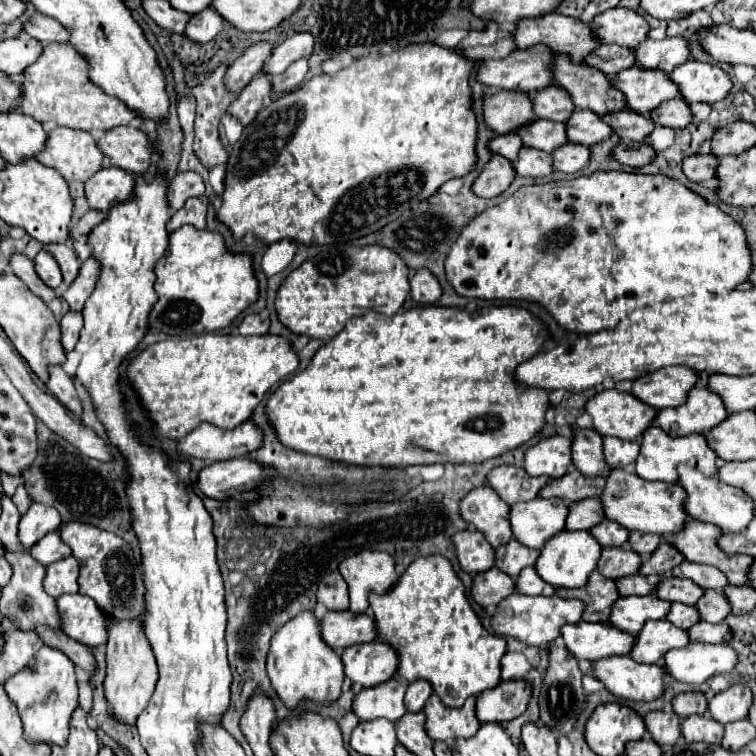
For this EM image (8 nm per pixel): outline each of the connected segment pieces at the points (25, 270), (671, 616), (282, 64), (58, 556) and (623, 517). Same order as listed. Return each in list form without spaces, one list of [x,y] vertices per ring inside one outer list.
[[[17,252],[17,254],[13,254],[11,256],[11,268],[13,268],[13,272],[27,284],[27,288],[31,288],[41,300],[45,300],[45,302],[51,302],[53,298],[55,298],[55,292],[53,292],[53,288],[49,288],[49,286],[45,286],[43,282],[41,282],[41,278],[37,278],[37,274],[35,274],[35,268],[33,268],[33,260],[29,260],[25,254],[21,254],[21,252]]]
[[[673,602],[673,604],[671,604],[671,610],[669,610],[669,614],[667,614],[665,618],[667,618],[673,626],[683,628],[683,630],[687,630],[687,628],[691,628],[693,624],[697,624],[697,622],[699,622],[697,610],[695,610],[693,606],[677,604],[677,602]]]
[[[301,32],[301,34],[293,34],[291,38],[283,40],[279,46],[273,48],[269,60],[263,64],[263,74],[267,76],[275,76],[285,72],[285,68],[299,60],[305,58],[313,52],[313,36],[309,36],[309,32]]]
[[[49,532],[45,538],[41,538],[31,548],[31,554],[35,560],[39,560],[43,566],[47,566],[47,564],[67,558],[71,554],[71,548],[65,542],[61,542],[61,536],[57,532]]]
[[[613,470],[607,476],[605,488],[601,492],[601,506],[605,518],[623,524],[627,530],[639,530],[639,532],[651,532],[651,534],[669,534],[683,528],[685,520],[689,518],[683,508],[685,502],[685,490],[679,484],[667,484],[667,482],[649,482],[641,480],[637,474],[625,472],[625,470]]]

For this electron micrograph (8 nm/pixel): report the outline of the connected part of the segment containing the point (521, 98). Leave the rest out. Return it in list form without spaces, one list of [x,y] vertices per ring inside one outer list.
[[[493,90],[483,92],[483,120],[495,134],[509,134],[535,120],[531,100],[525,92]]]

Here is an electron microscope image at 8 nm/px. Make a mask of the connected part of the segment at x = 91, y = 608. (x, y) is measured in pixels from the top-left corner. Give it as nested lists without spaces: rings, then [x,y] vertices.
[[[65,594],[57,598],[61,632],[69,638],[93,648],[107,642],[107,618],[97,604],[81,594]]]

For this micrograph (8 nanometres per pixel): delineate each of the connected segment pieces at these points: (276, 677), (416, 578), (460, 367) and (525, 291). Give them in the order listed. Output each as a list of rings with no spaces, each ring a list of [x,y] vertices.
[[[301,612],[301,616],[289,620],[289,624],[285,624],[285,628],[281,628],[277,636],[273,636],[267,674],[273,690],[279,694],[281,702],[289,710],[295,710],[303,700],[311,700],[317,704],[335,702],[341,696],[345,678],[341,658],[333,648],[323,644],[313,612]]]
[[[425,556],[413,560],[405,574],[399,578],[399,582],[385,594],[369,594],[369,606],[375,618],[377,628],[377,642],[385,642],[395,648],[399,654],[399,666],[397,676],[405,678],[407,682],[413,682],[417,678],[423,678],[431,682],[433,692],[441,698],[441,702],[447,708],[461,708],[461,704],[475,694],[481,694],[489,688],[495,688],[501,678],[501,666],[499,660],[505,654],[505,638],[489,634],[479,616],[469,606],[469,600],[465,596],[463,584],[457,578],[453,566],[443,556]]]
[[[423,306],[423,308],[411,308],[405,312],[397,312],[395,316],[381,316],[377,312],[367,312],[365,316],[357,316],[345,324],[345,328],[329,340],[325,346],[321,346],[315,356],[311,358],[309,366],[295,374],[293,378],[285,380],[269,398],[265,406],[265,414],[269,422],[273,424],[277,438],[283,446],[313,454],[337,462],[347,462],[355,466],[421,466],[421,464],[471,464],[471,462],[485,462],[489,458],[501,456],[527,440],[531,440],[545,424],[545,412],[549,410],[549,392],[541,392],[539,388],[525,388],[513,380],[515,368],[529,360],[533,354],[541,352],[543,342],[547,340],[545,326],[527,310],[517,306],[491,306],[477,312],[467,310],[455,310],[455,308],[441,308],[441,306]]]
[[[593,172],[589,176],[579,176],[573,180],[561,182],[547,182],[547,184],[531,184],[521,186],[513,196],[503,200],[501,204],[477,214],[463,230],[461,236],[451,244],[451,250],[445,256],[445,274],[447,282],[453,290],[463,298],[481,298],[481,300],[529,300],[541,304],[555,322],[565,328],[567,332],[577,334],[591,334],[603,328],[613,328],[621,318],[637,308],[647,304],[655,304],[667,298],[685,296],[705,290],[722,287],[722,296],[735,289],[737,284],[745,282],[749,276],[749,248],[745,248],[745,232],[733,224],[733,220],[723,214],[717,206],[705,202],[701,196],[685,188],[681,182],[667,178],[667,176],[643,176],[643,174],[629,174],[629,172]]]

